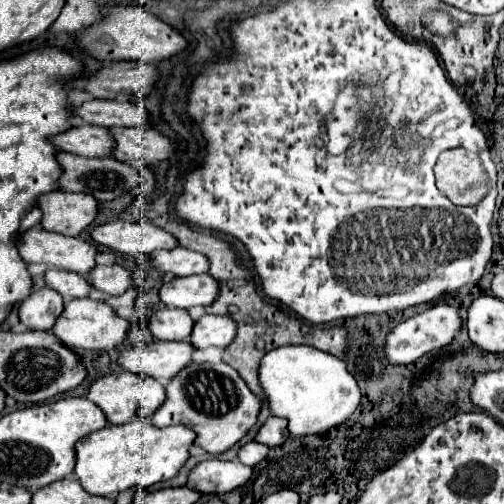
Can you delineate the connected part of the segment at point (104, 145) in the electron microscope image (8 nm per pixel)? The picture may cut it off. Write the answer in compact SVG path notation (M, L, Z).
M96 125L70 127L68 131L48 139L58 151L76 153L82 157L108 157L112 141L108 141L108 129Z

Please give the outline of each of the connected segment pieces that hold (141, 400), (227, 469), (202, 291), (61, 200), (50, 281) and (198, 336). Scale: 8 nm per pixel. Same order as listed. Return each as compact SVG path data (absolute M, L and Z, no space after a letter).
M122 371L122 373L104 375L98 381L94 381L88 395L86 395L86 399L96 403L104 411L108 423L122 425L138 413L138 405L142 405L144 415L150 415L154 409L158 409L158 405L164 403L164 387L152 377L140 377L140 375Z
M202 461L198 463L190 475L186 487L200 491L204 495L228 493L240 485L244 485L252 475L252 467L240 465L240 461Z
M192 275L192 277L180 277L172 279L170 283L160 287L160 301L166 307L176 309L190 309L194 305L210 305L216 299L216 281L204 275Z
M50 191L38 199L42 211L42 227L46 231L54 231L66 237L80 235L86 229L98 211L98 203L94 197L86 193L64 193Z
M48 269L44 273L44 281L50 289L60 293L64 301L70 301L74 297L84 297L92 291L92 287L88 285L88 281L82 275L68 273L64 269Z
M202 315L190 333L190 345L194 349L208 349L208 347L228 347L232 337L236 335L236 325L232 325L230 317L220 315Z

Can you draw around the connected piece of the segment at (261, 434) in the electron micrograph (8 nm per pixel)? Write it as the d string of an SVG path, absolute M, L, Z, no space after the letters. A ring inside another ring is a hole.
M268 417L266 423L258 429L254 441L262 443L262 445L268 445L268 447L278 447L288 437L286 425L288 423L284 419L280 419L280 417Z

